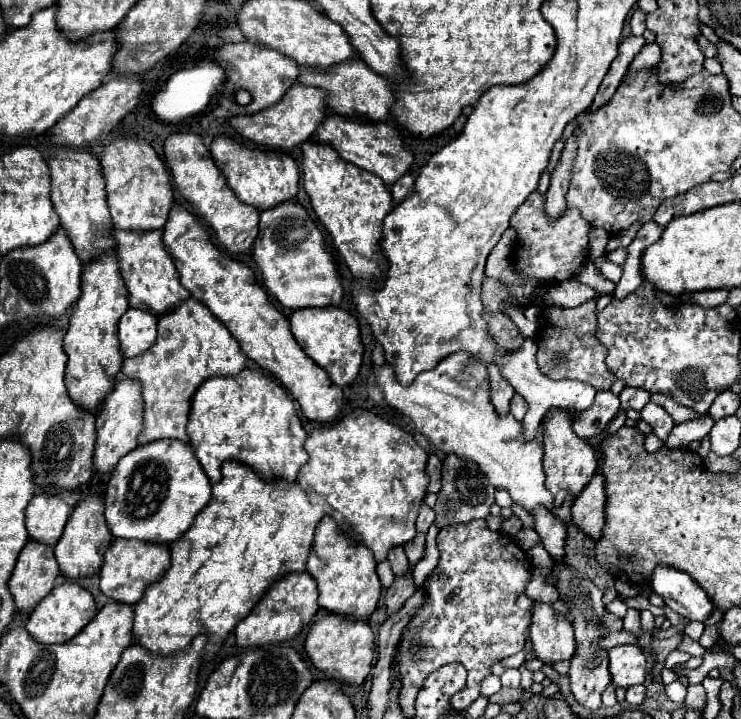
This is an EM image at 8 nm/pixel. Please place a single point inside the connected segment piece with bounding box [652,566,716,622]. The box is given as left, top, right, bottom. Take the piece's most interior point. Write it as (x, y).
(680, 592)

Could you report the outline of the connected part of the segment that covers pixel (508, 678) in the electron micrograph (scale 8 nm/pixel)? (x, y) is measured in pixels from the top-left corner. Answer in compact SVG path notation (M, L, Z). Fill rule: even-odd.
M508 668L508 670L500 676L500 682L502 682L502 686L518 688L518 686L520 686L520 670L516 670L516 668Z

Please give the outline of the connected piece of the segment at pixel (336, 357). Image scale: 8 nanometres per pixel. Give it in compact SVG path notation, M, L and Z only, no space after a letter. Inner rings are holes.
M304 308L302 312L292 312L290 326L296 342L302 346L302 350L320 366L324 368L334 384L348 386L354 382L354 378L360 372L362 356L364 356L364 344L360 340L360 328L356 318L342 310L342 308Z

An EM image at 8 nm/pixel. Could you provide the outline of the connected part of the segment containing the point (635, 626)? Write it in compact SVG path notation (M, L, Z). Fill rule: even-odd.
M628 608L628 614L624 616L624 628L628 632L634 632L636 636L640 634L640 612L634 608Z

